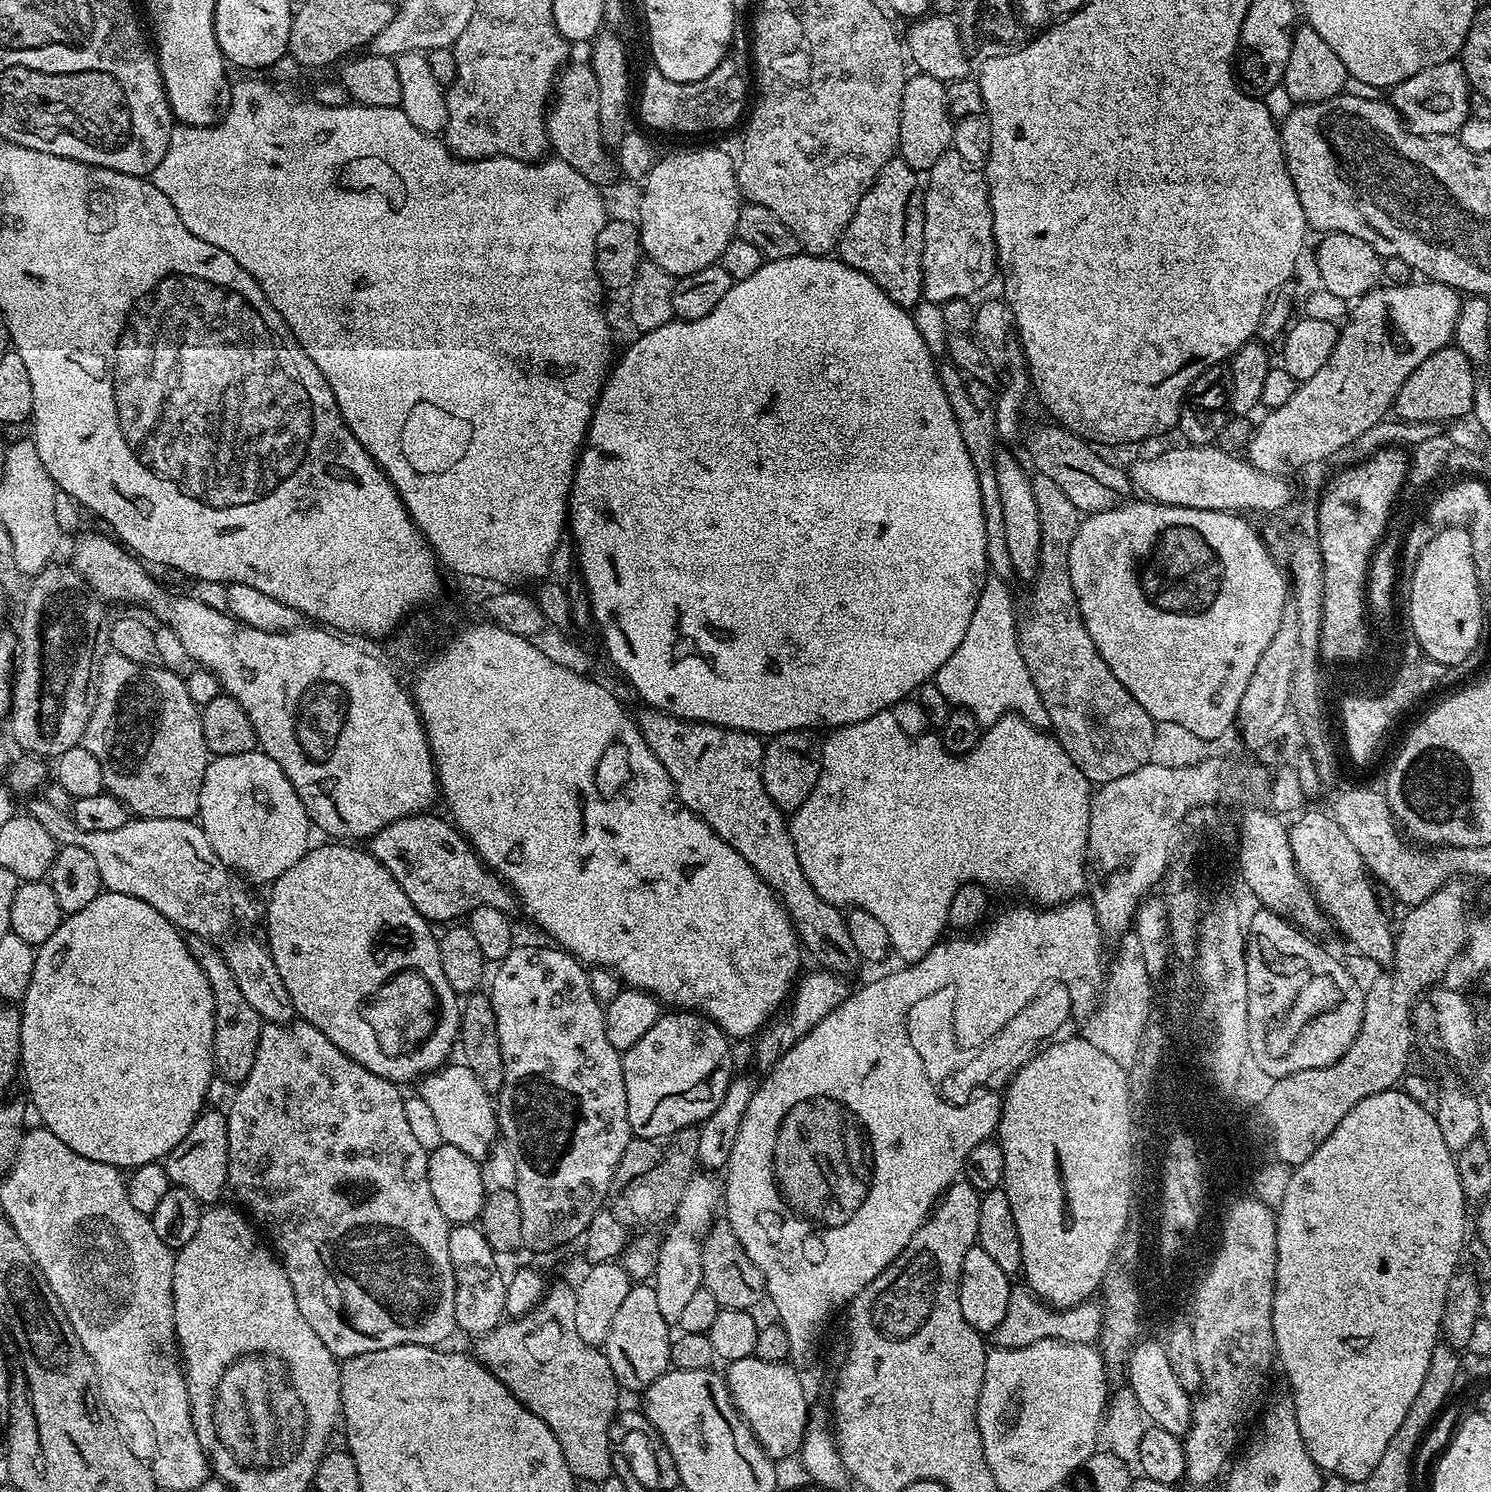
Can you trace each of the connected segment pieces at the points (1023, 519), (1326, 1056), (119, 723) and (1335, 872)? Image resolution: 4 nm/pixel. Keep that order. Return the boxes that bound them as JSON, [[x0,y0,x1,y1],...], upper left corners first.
[[994,451,1042,582],[1244,906,1364,1078],[82,650,210,819],[1288,811,1394,965]]

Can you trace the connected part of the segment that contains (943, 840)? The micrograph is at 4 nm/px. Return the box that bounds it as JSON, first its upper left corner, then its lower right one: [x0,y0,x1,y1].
[790,714,1093,962]

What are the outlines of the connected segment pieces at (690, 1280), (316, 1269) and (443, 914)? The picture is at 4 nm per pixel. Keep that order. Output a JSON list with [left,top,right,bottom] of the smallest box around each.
[[654,1174,722,1326],[226,1018,457,1361],[370,814,514,922]]

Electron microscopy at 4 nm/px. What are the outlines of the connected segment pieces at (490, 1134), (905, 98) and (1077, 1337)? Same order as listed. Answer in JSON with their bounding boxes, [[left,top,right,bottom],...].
[[418,1062,498,1162],[898,74,954,170],[990,1282,1104,1348]]

